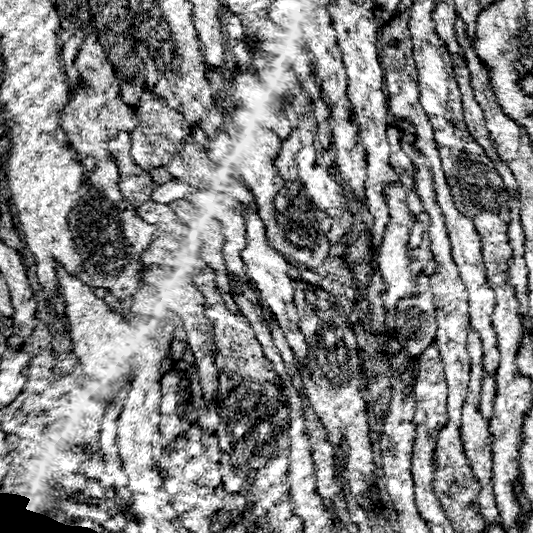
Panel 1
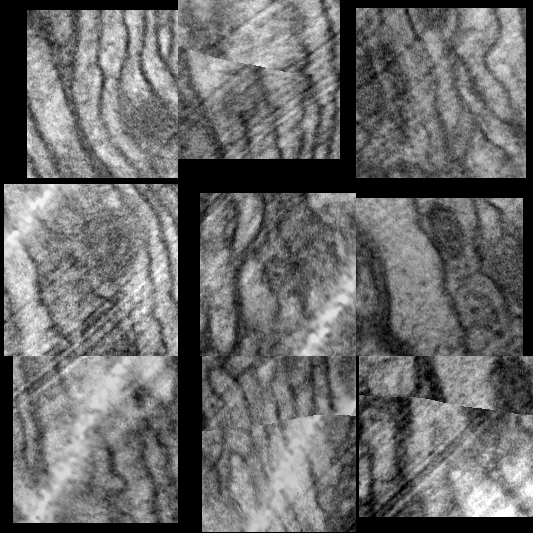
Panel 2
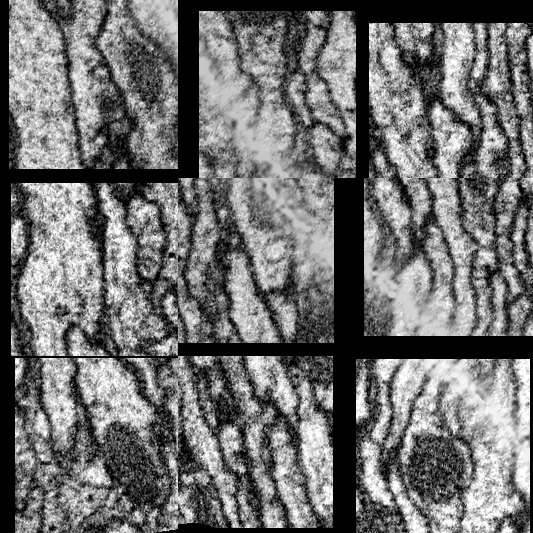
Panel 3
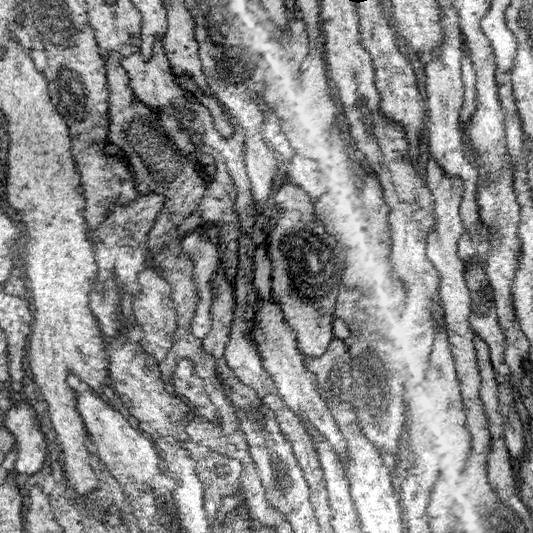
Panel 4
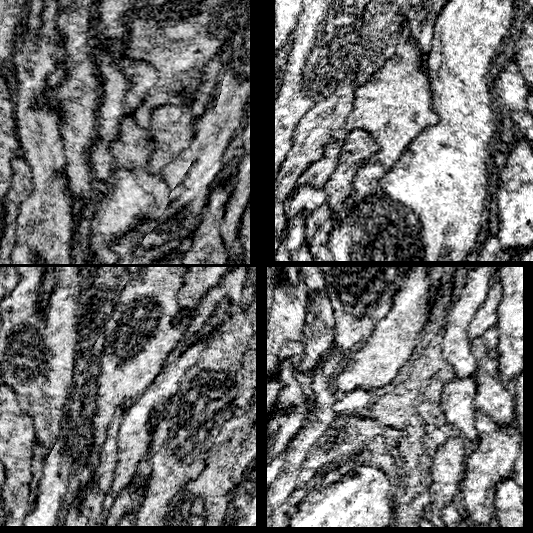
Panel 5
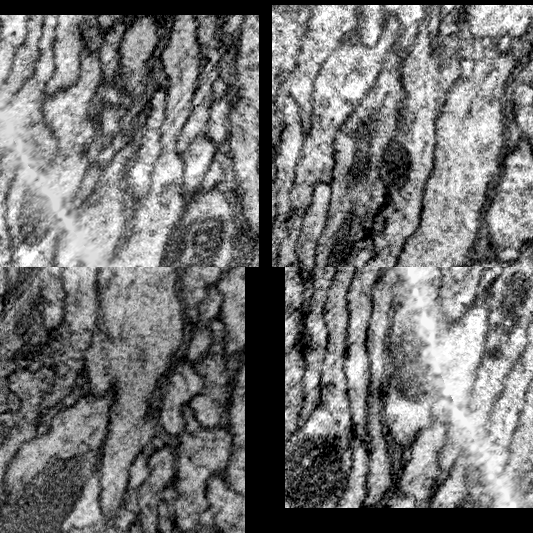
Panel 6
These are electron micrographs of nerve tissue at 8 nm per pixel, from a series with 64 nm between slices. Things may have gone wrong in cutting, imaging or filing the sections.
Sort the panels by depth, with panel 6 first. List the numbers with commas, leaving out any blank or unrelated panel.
6, 3, 4, 2, 1, 5

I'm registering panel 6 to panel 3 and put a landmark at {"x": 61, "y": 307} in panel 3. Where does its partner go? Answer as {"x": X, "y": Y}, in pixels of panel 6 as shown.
{"x": 134, "y": 355}

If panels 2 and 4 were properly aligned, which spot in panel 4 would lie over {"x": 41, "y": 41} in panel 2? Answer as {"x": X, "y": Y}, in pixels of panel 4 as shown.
{"x": 366, "y": 427}

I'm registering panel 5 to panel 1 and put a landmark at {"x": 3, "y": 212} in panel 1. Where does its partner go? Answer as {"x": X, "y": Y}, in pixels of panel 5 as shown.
{"x": 495, "y": 223}

